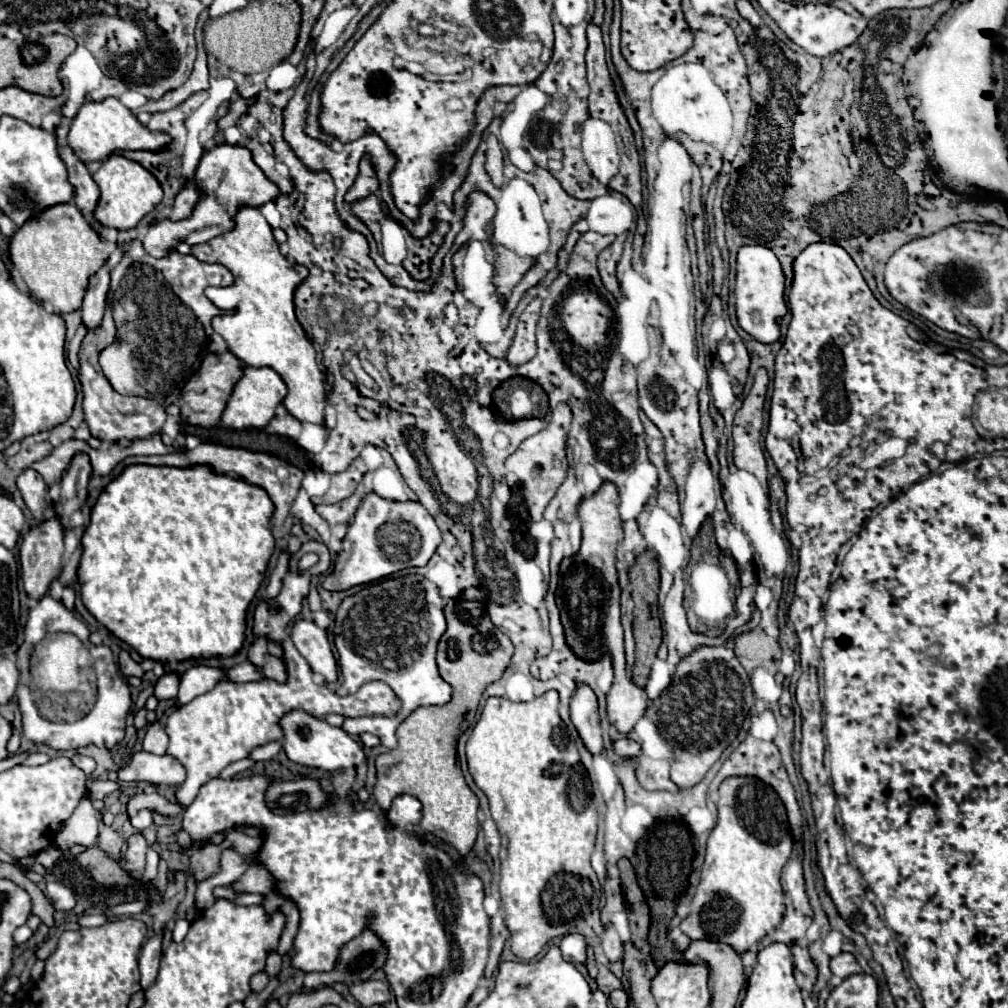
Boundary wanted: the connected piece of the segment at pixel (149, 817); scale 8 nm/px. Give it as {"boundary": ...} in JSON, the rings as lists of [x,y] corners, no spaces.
{"boundary":[[[149,810],[137,812],[137,814],[131,818],[131,824],[133,824],[135,830],[143,830],[143,828],[151,826],[151,824],[153,824],[153,812],[149,812]]]}

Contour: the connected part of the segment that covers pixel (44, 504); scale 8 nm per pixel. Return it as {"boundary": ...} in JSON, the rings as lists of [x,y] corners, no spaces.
{"boundary":[[[23,470],[17,478],[17,488],[21,490],[23,500],[29,506],[29,510],[33,512],[33,516],[39,522],[47,520],[47,516],[51,512],[51,504],[45,498],[47,484],[43,482],[43,478],[35,470]]]}

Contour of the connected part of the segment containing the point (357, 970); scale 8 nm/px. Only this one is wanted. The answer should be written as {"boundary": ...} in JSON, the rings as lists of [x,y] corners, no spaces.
{"boundary":[[[363,932],[359,938],[351,940],[341,948],[337,964],[331,972],[327,974],[309,972],[305,976],[305,990],[331,986],[335,982],[357,984],[369,980],[369,976],[383,966],[385,958],[387,952],[381,940],[373,932]]]}

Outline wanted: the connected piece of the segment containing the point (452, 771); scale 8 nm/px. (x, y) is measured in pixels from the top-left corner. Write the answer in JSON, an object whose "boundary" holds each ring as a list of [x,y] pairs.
{"boundary":[[[457,596],[445,600],[443,612],[447,630],[439,640],[437,666],[441,678],[453,686],[453,698],[445,706],[417,708],[399,724],[395,732],[399,746],[376,759],[377,783],[373,796],[383,810],[389,810],[393,798],[399,794],[417,796],[423,804],[421,830],[435,834],[443,842],[453,844],[461,854],[467,854],[479,832],[479,800],[465,784],[461,768],[457,766],[457,738],[469,728],[467,720],[477,712],[485,688],[497,682],[509,666],[513,644],[493,626],[483,602]]]}

